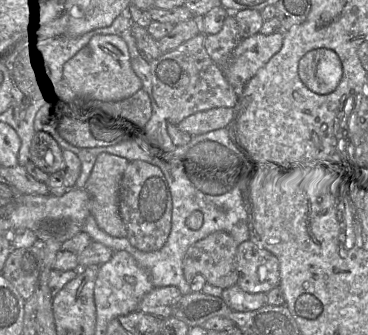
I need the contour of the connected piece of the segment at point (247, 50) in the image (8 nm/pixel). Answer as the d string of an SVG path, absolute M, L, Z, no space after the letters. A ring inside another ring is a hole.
M282 33L257 34L243 38L225 66L221 69L228 83L237 91L243 89L248 81L282 47Z

